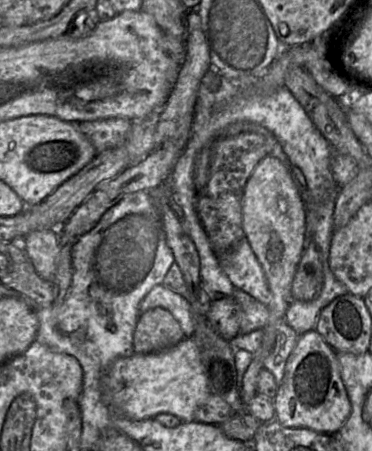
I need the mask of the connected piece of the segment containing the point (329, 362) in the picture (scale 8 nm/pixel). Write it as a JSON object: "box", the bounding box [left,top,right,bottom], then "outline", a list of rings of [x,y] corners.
{"box":[273,330,351,434],"outline":[[[311,330],[299,335],[285,366],[284,378],[273,399],[275,420],[286,428],[306,428],[337,434],[351,412],[336,352],[323,337]]]}

